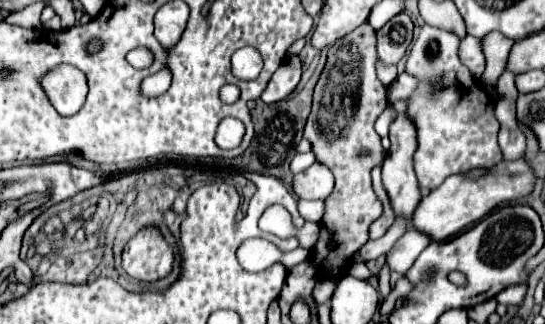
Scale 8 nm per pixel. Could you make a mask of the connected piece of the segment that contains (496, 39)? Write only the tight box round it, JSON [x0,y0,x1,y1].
[482,33,514,85]

